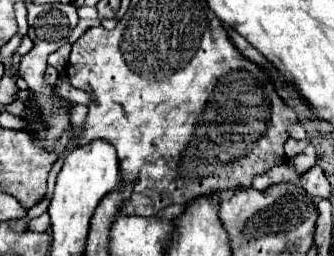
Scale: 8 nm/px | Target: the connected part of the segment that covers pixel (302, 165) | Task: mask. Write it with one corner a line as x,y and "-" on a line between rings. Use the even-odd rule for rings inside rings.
308,143
308,147
306,147
300,155
296,155
294,159
290,159
290,165
292,165
296,171
300,171
300,173
308,171
314,163
316,163
316,149
314,149
312,143

